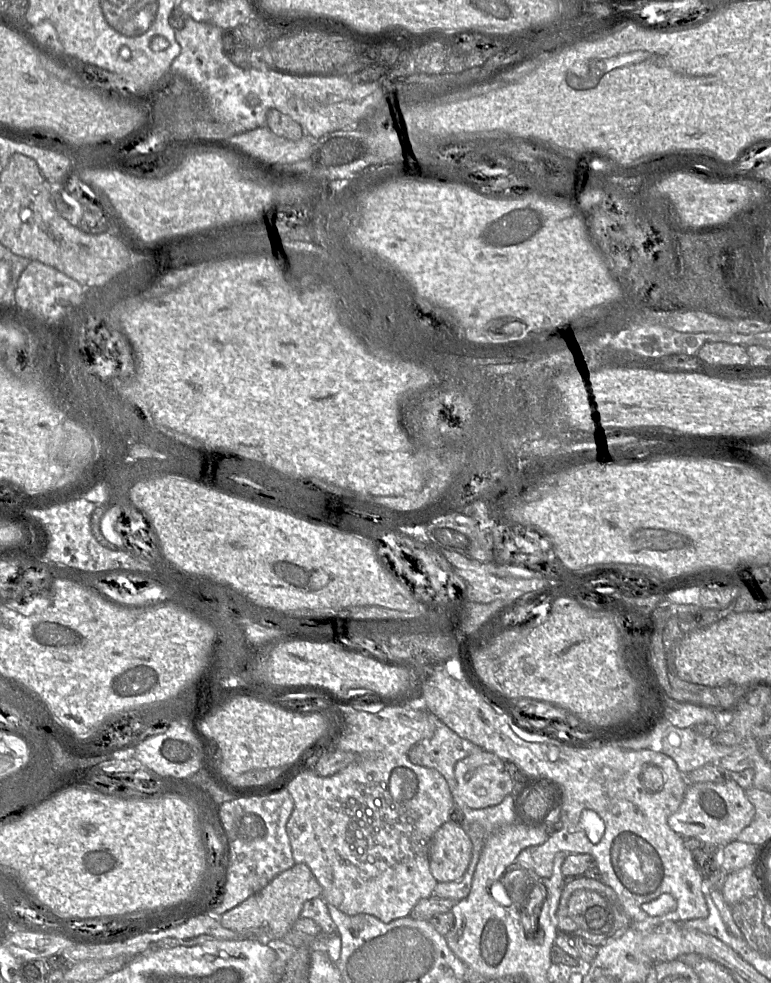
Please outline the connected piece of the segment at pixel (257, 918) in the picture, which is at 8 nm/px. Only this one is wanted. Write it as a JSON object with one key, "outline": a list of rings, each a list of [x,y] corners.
{"outline":[[[295,863],[277,875],[261,891],[222,914],[220,923],[237,933],[266,931],[271,938],[282,938],[292,930],[305,902],[317,897],[322,897],[320,883],[306,864]]]}

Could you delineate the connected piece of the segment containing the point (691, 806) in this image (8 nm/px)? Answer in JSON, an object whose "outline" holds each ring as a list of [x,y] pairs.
{"outline":[[[735,781],[698,782],[687,786],[681,805],[668,818],[668,825],[680,836],[694,837],[704,845],[723,847],[737,839],[754,815],[753,804]]]}

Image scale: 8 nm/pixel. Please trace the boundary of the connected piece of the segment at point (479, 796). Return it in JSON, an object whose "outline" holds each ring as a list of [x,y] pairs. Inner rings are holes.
{"outline":[[[478,746],[479,750],[458,761],[455,766],[458,795],[464,805],[473,808],[487,808],[498,805],[512,794],[514,782],[506,770],[504,761],[494,753]]]}

